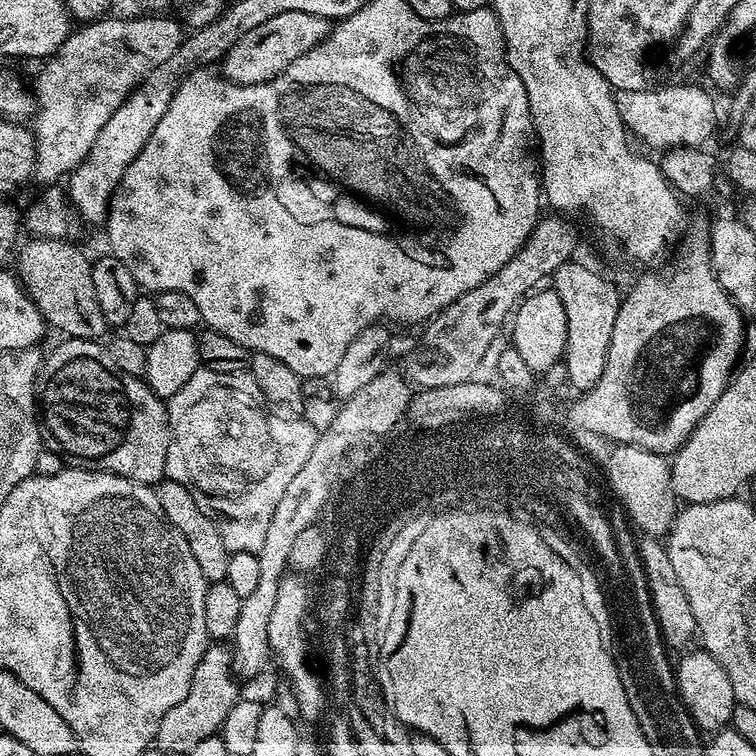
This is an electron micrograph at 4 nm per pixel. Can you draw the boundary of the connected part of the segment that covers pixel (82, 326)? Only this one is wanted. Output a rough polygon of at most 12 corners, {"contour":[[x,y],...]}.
{"contour":[[68,240],[21,243],[14,272],[45,325],[99,341],[90,256]]}

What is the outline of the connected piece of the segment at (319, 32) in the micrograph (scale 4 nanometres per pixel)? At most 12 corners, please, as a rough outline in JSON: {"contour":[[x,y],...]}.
{"contour":[[278,14],[222,61],[231,84],[261,84],[323,42],[330,21]]}

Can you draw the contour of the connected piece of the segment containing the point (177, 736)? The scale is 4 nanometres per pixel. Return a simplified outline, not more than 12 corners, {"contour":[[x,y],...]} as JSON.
{"contour":[[209,643],[186,698],[154,741],[186,754],[217,735],[238,680],[231,651]]}

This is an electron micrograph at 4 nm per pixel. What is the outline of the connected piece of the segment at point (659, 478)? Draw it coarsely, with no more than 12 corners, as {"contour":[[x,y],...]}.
{"contour":[[616,444],[607,487],[627,519],[660,538],[676,519],[661,453]]}

